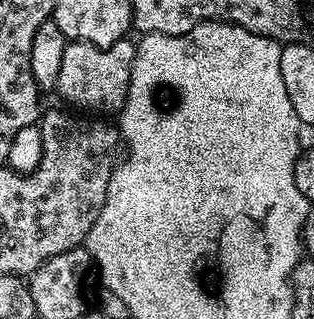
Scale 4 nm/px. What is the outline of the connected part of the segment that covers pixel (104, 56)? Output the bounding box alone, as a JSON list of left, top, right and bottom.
[56,38,136,114]

